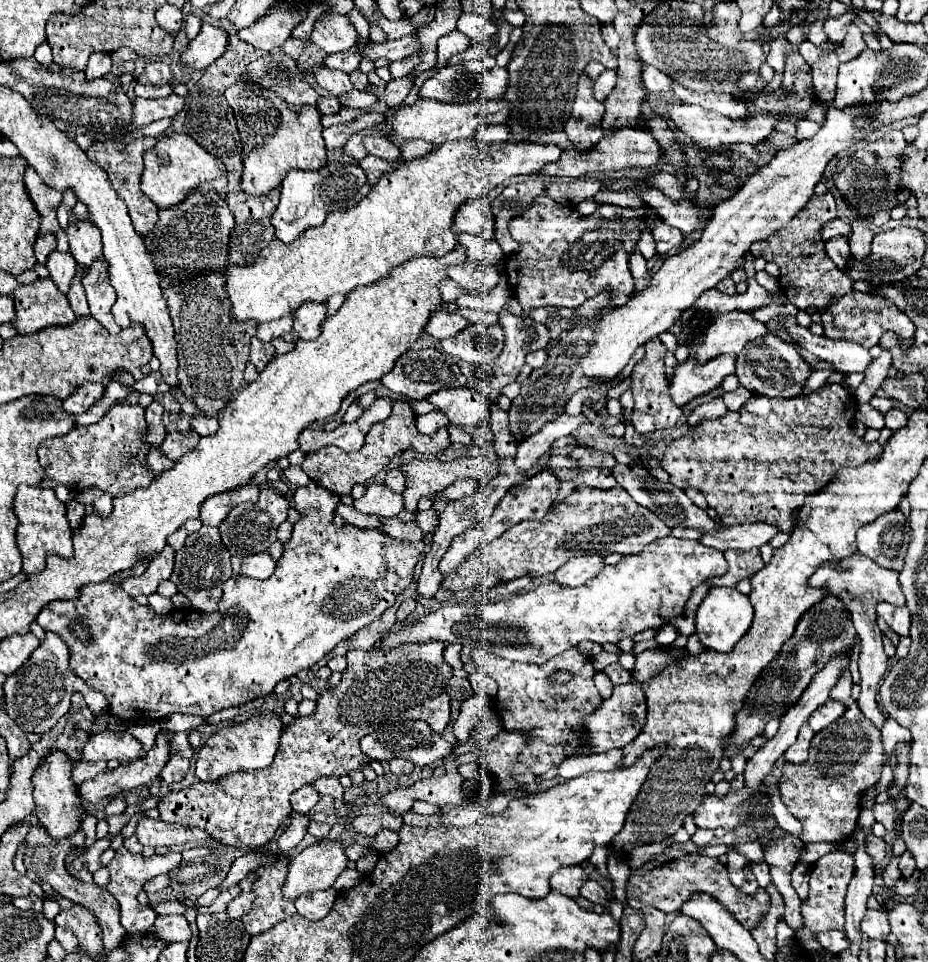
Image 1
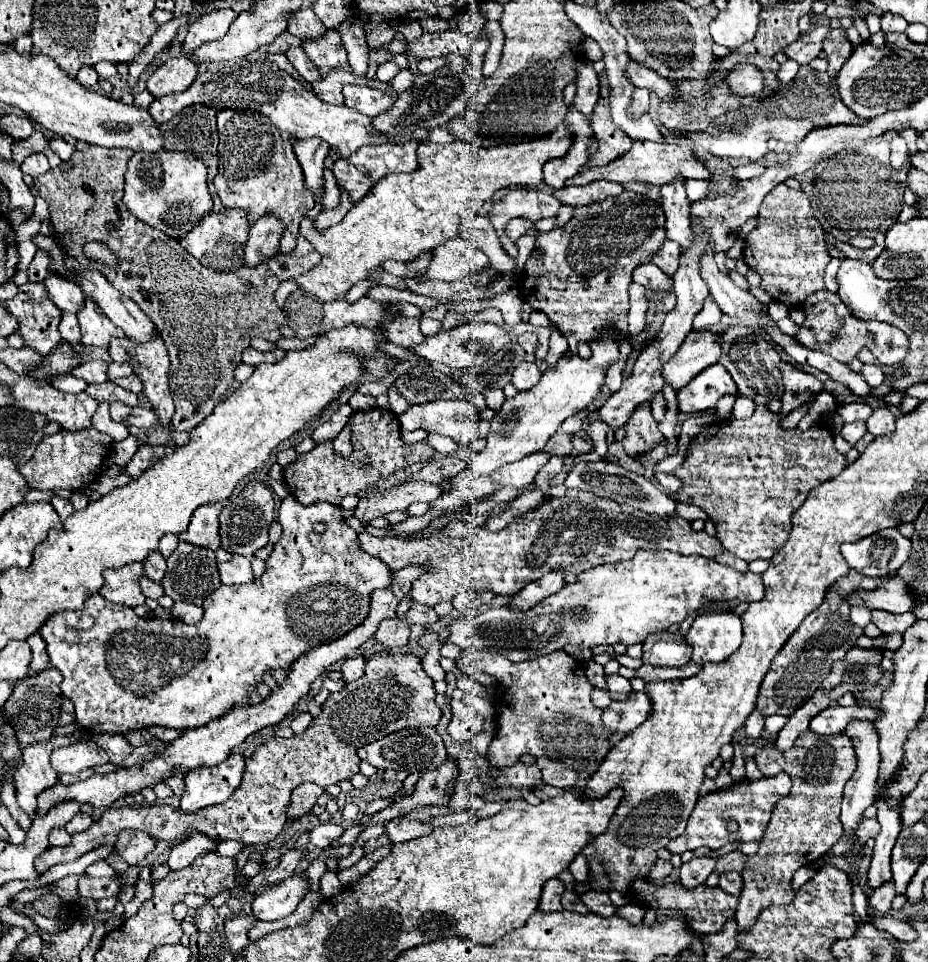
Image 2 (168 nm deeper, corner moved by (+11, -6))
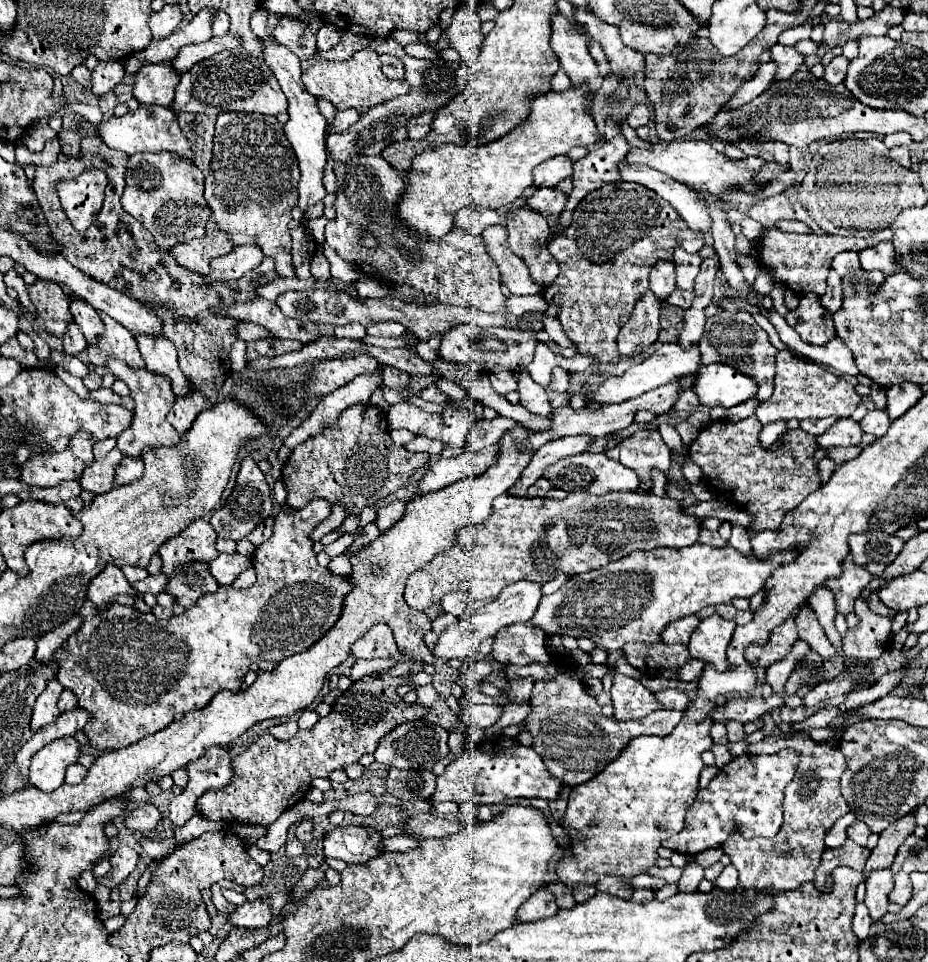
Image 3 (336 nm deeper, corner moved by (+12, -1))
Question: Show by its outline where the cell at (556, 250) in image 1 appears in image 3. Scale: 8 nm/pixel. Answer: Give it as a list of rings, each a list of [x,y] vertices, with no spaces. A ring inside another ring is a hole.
[[[609,183],[593,191],[573,211],[573,225],[569,225],[561,233],[561,239],[551,239],[549,251],[557,257],[561,265],[561,273],[555,279],[555,283],[543,289],[543,297],[547,303],[561,305],[557,317],[563,325],[565,335],[577,345],[579,353],[593,355],[597,359],[595,363],[597,367],[615,365],[619,361],[615,337],[623,327],[623,323],[628,321],[635,303],[647,293],[649,289],[647,275],[651,267],[657,261],[673,259],[673,251],[677,245],[683,247],[687,253],[699,253],[703,247],[703,237],[695,235],[695,231],[691,231],[687,223],[679,219],[679,213],[669,203],[663,203],[663,199],[655,195],[655,191],[637,183]]]

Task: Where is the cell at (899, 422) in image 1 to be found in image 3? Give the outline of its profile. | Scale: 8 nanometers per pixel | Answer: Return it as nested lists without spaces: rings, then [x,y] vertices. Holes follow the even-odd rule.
[[[867,411],[867,415],[859,421],[863,433],[871,433],[875,437],[883,437],[891,425],[891,419],[887,415],[887,411]]]

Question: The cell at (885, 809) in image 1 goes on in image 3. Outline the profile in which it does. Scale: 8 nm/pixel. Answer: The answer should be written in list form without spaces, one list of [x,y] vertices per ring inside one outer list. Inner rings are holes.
[[[855,821],[851,827],[847,827],[847,837],[857,841],[859,845],[867,845],[869,835],[871,835],[871,831],[867,825],[863,825],[863,821]]]

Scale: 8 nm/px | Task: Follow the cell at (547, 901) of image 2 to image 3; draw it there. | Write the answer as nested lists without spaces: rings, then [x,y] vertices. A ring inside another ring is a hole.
[[[541,889],[535,895],[531,895],[531,899],[527,899],[527,903],[523,903],[523,907],[519,909],[519,919],[521,923],[531,923],[531,921],[539,921],[545,917],[553,917],[557,913],[557,905],[555,905],[555,897]]]

